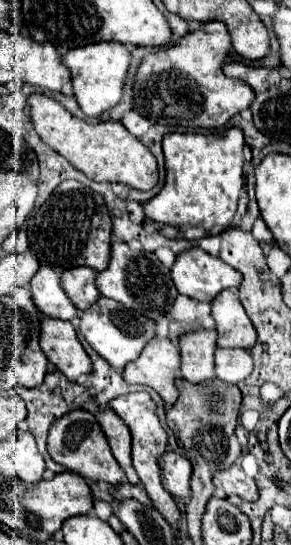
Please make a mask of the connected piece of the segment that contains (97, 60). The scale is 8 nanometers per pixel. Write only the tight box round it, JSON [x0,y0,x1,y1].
[61,44,129,118]

